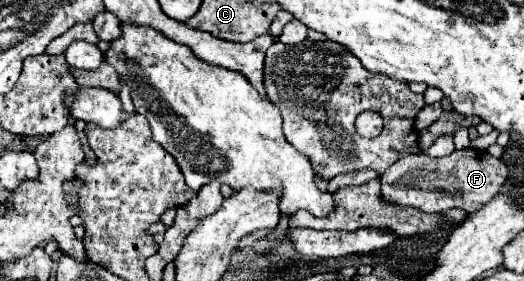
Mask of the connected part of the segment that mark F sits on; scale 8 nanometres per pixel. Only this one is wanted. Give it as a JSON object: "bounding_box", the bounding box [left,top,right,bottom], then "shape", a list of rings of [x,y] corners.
{"bounding_box":[382,149,508,213],"shape":[[[456,149],[446,157],[430,157],[424,153],[406,155],[398,159],[384,175],[382,181],[382,195],[386,201],[418,207],[426,213],[448,211],[454,207],[464,209],[466,213],[476,211],[482,203],[486,203],[496,191],[504,185],[508,177],[506,165],[492,157],[488,151],[482,149]]]}

